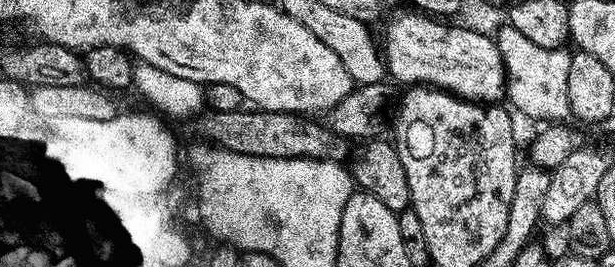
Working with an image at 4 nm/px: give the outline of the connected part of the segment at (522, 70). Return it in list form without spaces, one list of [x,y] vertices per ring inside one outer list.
[[[509,25],[498,29],[496,40],[506,67],[509,104],[524,116],[542,121],[541,123],[558,123],[567,120],[571,116],[568,103],[570,53],[563,48],[539,47]]]

